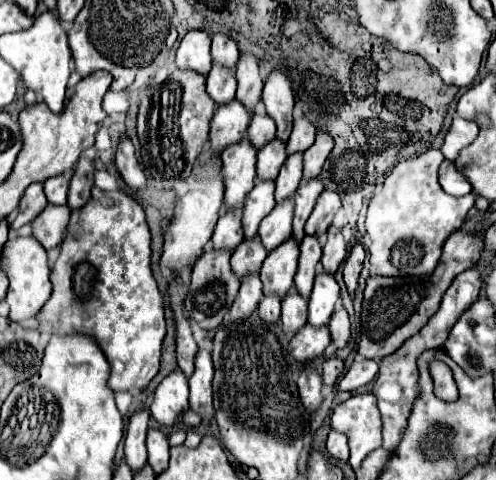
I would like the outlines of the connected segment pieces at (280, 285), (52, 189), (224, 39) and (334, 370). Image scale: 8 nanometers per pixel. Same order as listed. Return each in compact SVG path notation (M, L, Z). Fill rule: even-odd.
M289 238L279 248L269 252L261 266L261 282L265 296L285 298L293 290L293 276L297 270L299 246Z
M55 176L49 178L45 184L45 196L51 204L67 204L67 190L69 190L69 180L65 176Z
M215 34L213 44L211 44L211 56L213 56L215 64L235 70L235 66L239 62L239 50L237 50L235 40L225 34Z
M329 358L323 362L323 384L333 388L339 380L339 376L343 374L343 360L339 358Z

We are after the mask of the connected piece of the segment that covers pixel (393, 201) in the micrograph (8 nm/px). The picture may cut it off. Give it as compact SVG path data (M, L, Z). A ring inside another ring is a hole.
M427 150L417 158L399 162L385 178L383 190L369 200L365 230L371 240L369 260L373 274L379 276L427 276L435 270L443 242L459 230L469 208L475 204L475 194L451 196L437 180L443 156L439 150Z

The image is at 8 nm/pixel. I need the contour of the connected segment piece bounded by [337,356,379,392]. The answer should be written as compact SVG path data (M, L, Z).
M355 356L351 368L347 370L347 374L339 380L339 390L349 390L353 392L355 388L361 388L365 384L369 384L379 372L379 364L375 360L363 358L363 356Z

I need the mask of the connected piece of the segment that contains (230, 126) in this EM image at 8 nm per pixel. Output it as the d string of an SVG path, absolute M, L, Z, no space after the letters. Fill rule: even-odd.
M233 100L233 104L229 106L219 106L211 120L209 154L205 158L219 156L227 146L241 142L247 132L249 122L251 122L249 110L239 106L237 100Z

